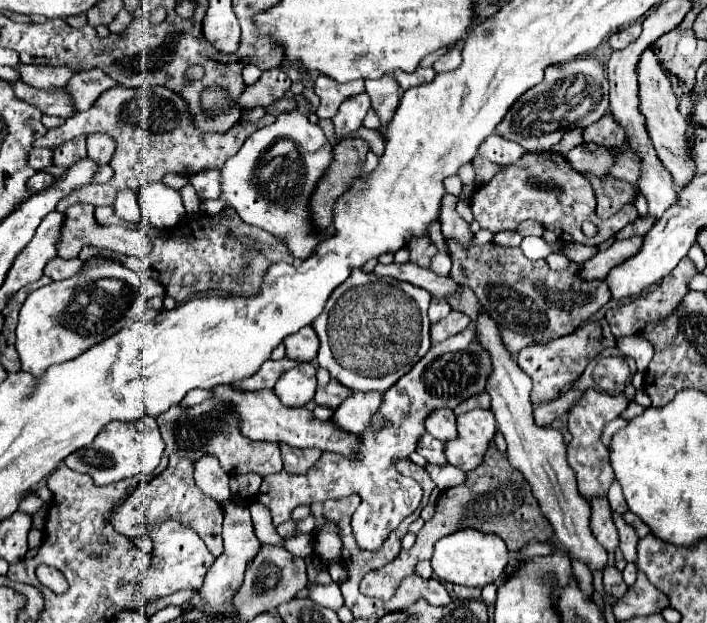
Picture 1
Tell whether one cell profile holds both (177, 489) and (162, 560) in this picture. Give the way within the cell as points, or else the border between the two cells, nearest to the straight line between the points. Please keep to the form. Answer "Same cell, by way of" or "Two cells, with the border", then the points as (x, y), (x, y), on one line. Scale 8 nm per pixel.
Two cells, with the border (152, 526), (161, 526), (168, 520), (179, 521), (181, 525), (190, 527), (197, 535), (200, 535), (205, 545), (207, 545), (207, 549), (216, 556)

